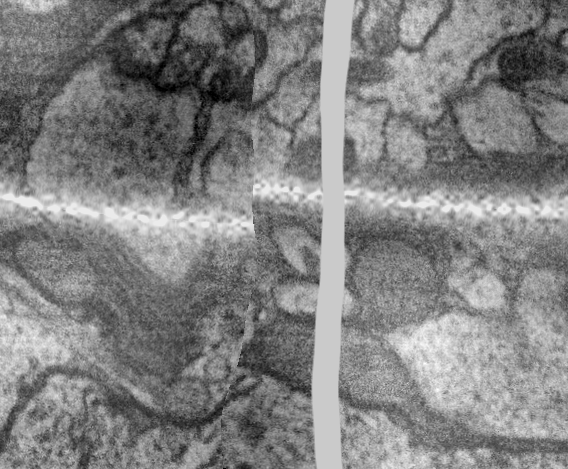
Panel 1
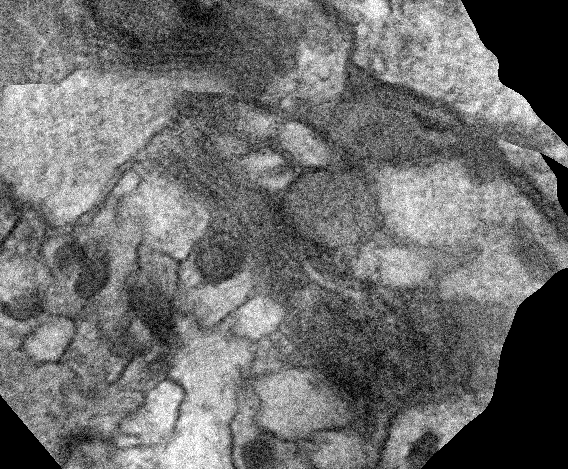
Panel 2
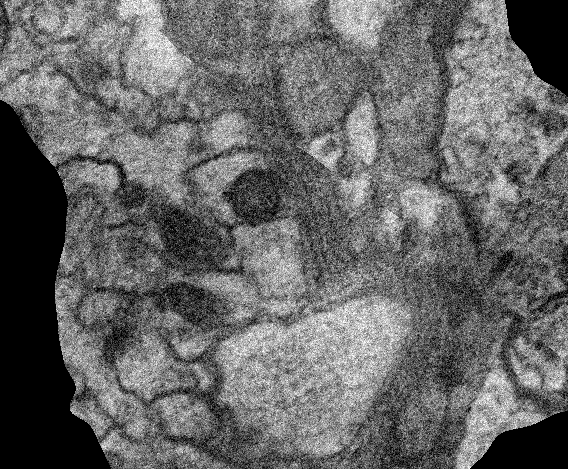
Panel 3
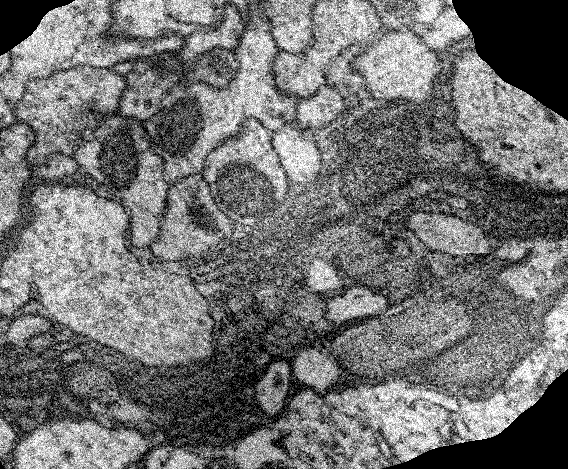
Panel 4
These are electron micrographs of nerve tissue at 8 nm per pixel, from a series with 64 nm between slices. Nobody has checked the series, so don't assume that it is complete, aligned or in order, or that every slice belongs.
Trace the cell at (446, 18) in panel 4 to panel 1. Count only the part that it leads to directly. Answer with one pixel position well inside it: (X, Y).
(558, 120)

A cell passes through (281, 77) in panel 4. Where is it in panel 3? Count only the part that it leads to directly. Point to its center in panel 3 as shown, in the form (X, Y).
(98, 71)

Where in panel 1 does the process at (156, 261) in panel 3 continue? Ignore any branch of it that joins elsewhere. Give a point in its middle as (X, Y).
(305, 0)

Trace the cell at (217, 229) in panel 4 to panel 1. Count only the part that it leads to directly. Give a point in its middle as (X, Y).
(239, 172)

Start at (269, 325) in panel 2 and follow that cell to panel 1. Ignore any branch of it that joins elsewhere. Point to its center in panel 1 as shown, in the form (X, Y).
(408, 146)

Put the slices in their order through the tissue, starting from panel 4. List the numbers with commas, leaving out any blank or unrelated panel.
4, 3, 2, 1

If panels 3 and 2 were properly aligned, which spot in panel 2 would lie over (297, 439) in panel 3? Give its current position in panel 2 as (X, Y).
(23, 104)

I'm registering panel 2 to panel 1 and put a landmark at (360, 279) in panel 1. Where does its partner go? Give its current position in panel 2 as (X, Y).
(305, 181)

